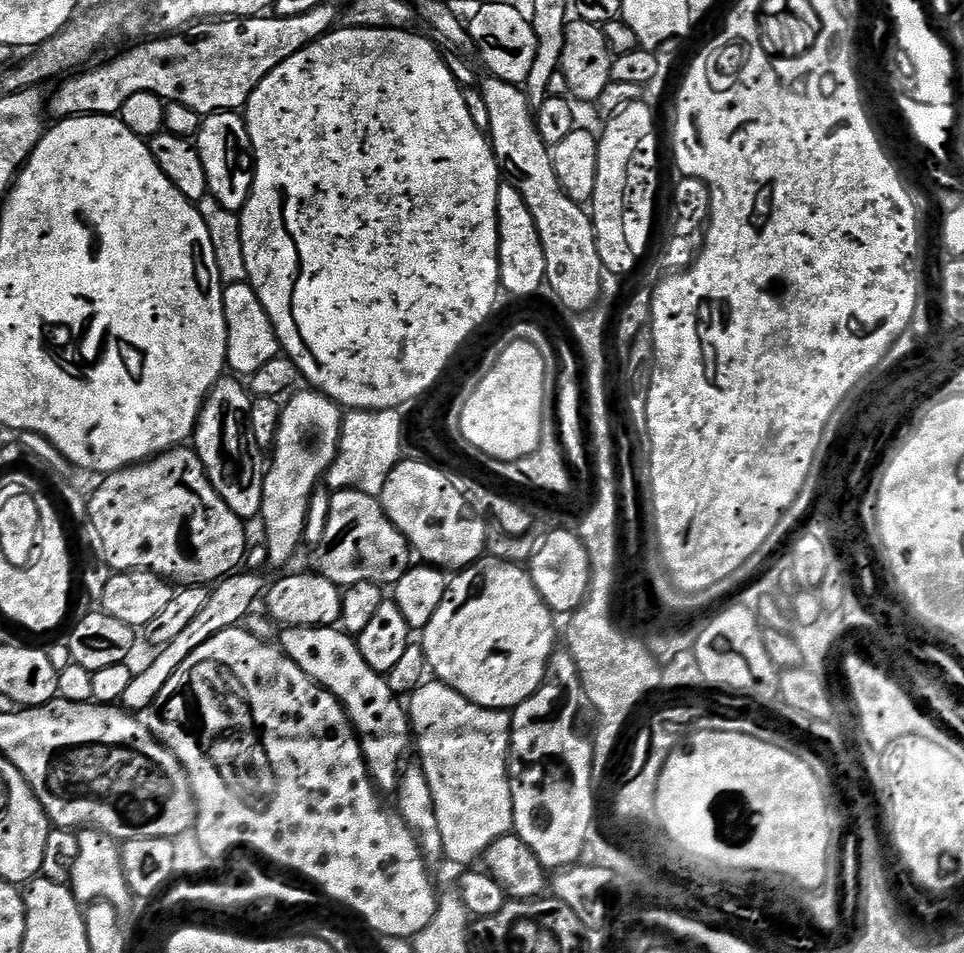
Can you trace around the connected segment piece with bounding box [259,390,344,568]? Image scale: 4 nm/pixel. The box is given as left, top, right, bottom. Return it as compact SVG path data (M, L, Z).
M315 390L307 391L297 391L291 397L293 400L281 407L280 426L274 441L276 450L270 454L270 467L264 477L259 519L264 520L264 528L268 531L268 564L276 568L290 563L292 555L305 543L311 496L327 477L340 449L344 412L330 397Z

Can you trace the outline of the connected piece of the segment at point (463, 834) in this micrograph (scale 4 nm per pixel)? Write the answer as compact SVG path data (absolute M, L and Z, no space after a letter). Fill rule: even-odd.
M435 678L421 688L413 687L406 709L414 746L420 750L418 758L430 782L430 794L434 794L444 855L456 864L475 865L472 863L477 863L491 844L513 831L508 781L512 712L478 706Z

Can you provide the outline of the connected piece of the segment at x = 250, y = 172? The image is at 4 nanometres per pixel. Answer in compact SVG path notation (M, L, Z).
M239 111L216 112L204 117L200 133L195 138L195 146L206 170L208 191L215 200L222 202L226 210L239 213L252 193L252 183L256 173L256 161L252 159L252 143L248 133L248 123Z

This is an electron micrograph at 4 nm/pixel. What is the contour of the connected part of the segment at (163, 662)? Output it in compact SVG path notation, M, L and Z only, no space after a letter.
M237 571L219 581L211 589L206 606L202 608L201 613L197 614L195 618L190 618L186 630L182 630L182 634L178 634L178 638L174 638L174 642L170 642L159 649L155 653L156 657L141 672L139 669L133 675L130 687L127 688L122 701L123 707L127 711L133 714L143 713L152 705L154 698L158 698L162 686L166 686L166 682L170 682L170 674L174 674L174 670L178 670L178 666L182 666L182 662L186 662L186 658L190 658L190 654L194 654L194 650L198 650L198 646L202 646L202 642L210 642L210 638L214 638L214 634L245 623L244 619L247 618L248 611L255 606L256 599L259 596L261 599L266 583L264 584L262 577L244 571Z

